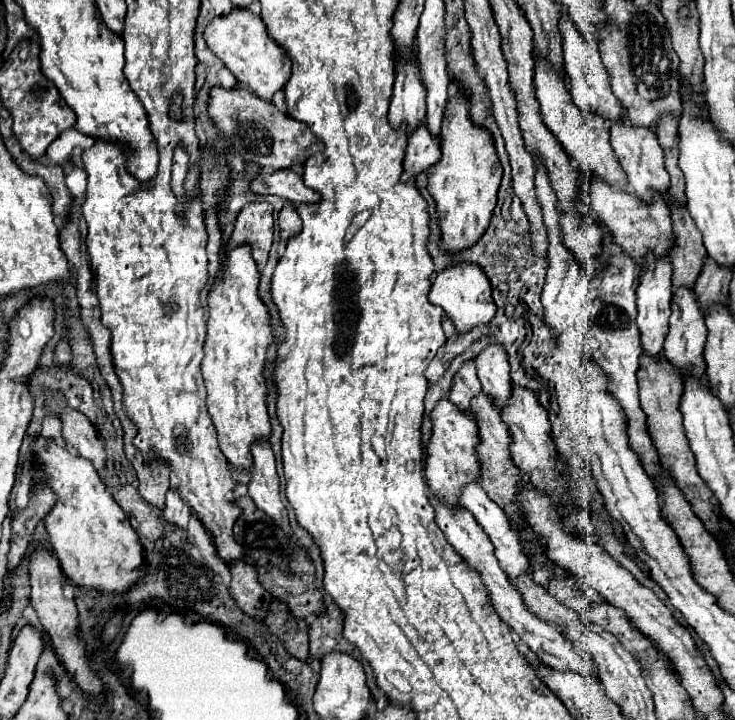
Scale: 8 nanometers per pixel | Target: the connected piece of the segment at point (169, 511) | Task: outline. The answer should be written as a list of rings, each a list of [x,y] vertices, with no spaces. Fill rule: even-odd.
[[[168,489],[162,515],[164,515],[166,521],[176,523],[176,525],[180,525],[180,527],[186,527],[186,525],[188,525],[190,507],[188,507],[188,503],[178,495],[178,489]]]

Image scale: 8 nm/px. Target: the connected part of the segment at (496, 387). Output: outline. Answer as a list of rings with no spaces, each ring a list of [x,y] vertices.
[[[488,343],[486,349],[476,357],[476,369],[482,389],[492,395],[496,407],[502,409],[510,397],[512,387],[510,365],[504,347],[500,343]]]

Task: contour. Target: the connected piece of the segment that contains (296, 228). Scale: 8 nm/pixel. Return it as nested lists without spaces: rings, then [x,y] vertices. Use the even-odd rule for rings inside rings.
[[[286,203],[282,207],[282,211],[278,213],[278,223],[280,223],[282,241],[288,241],[294,233],[300,233],[302,223],[300,223],[300,215],[294,209],[294,203]]]

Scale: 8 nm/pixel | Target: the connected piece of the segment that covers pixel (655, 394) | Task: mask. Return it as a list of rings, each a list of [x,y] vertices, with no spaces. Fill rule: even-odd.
[[[646,353],[640,355],[640,369],[638,369],[638,387],[640,387],[640,405],[644,409],[644,413],[648,415],[648,431],[652,437],[654,447],[658,449],[658,455],[664,463],[664,467],[672,473],[672,477],[676,479],[678,487],[682,489],[686,501],[692,505],[694,513],[704,521],[706,529],[710,533],[718,533],[716,527],[716,505],[712,499],[712,491],[708,489],[708,485],[702,481],[702,477],[696,473],[696,459],[690,451],[684,427],[682,427],[682,413],[678,411],[680,405],[680,395],[682,395],[682,375],[680,369],[670,365],[670,361],[666,357],[650,357]]]

